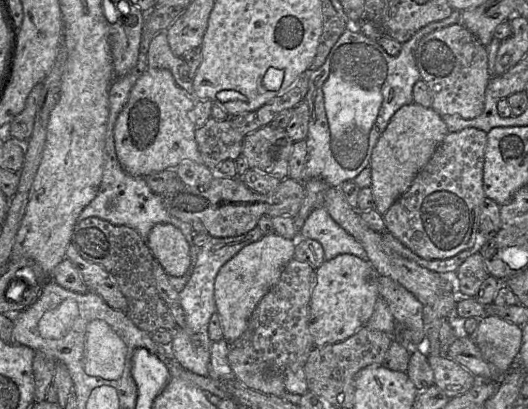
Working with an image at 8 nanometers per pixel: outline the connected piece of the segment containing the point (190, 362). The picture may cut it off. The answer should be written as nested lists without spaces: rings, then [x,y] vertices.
[[[255,227],[246,234],[236,237],[212,237],[203,247],[199,248],[193,273],[184,289],[179,293],[179,303],[184,310],[186,327],[172,330],[172,342],[168,346],[173,358],[186,370],[200,376],[209,375],[211,344],[208,326],[211,316],[217,312],[214,299],[215,278],[221,269],[243,247],[260,240],[264,234]]]

